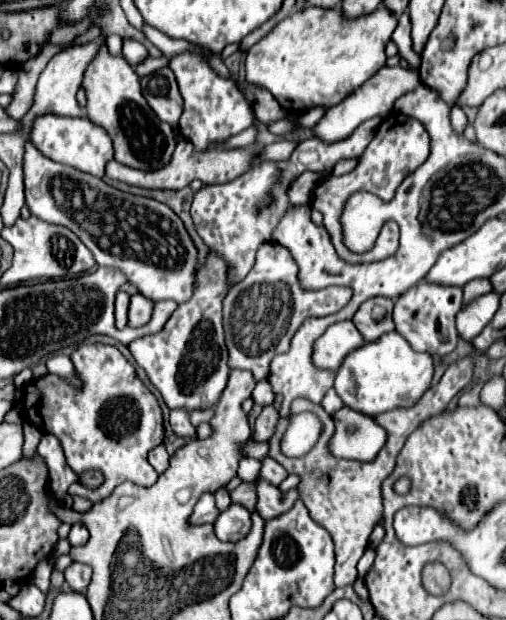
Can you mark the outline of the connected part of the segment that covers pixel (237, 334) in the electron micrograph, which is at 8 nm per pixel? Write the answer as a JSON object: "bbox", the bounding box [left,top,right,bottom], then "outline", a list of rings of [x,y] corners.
{"bbox":[224,242,352,380],"outline":[[[266,242],[258,248],[250,274],[234,284],[224,298],[224,334],[230,354],[230,368],[248,368],[256,380],[270,372],[270,362],[276,354],[290,348],[290,340],[298,326],[308,316],[328,316],[342,310],[352,292],[346,286],[332,286],[318,292],[306,292],[298,284],[298,266],[292,254],[278,242]]]}

